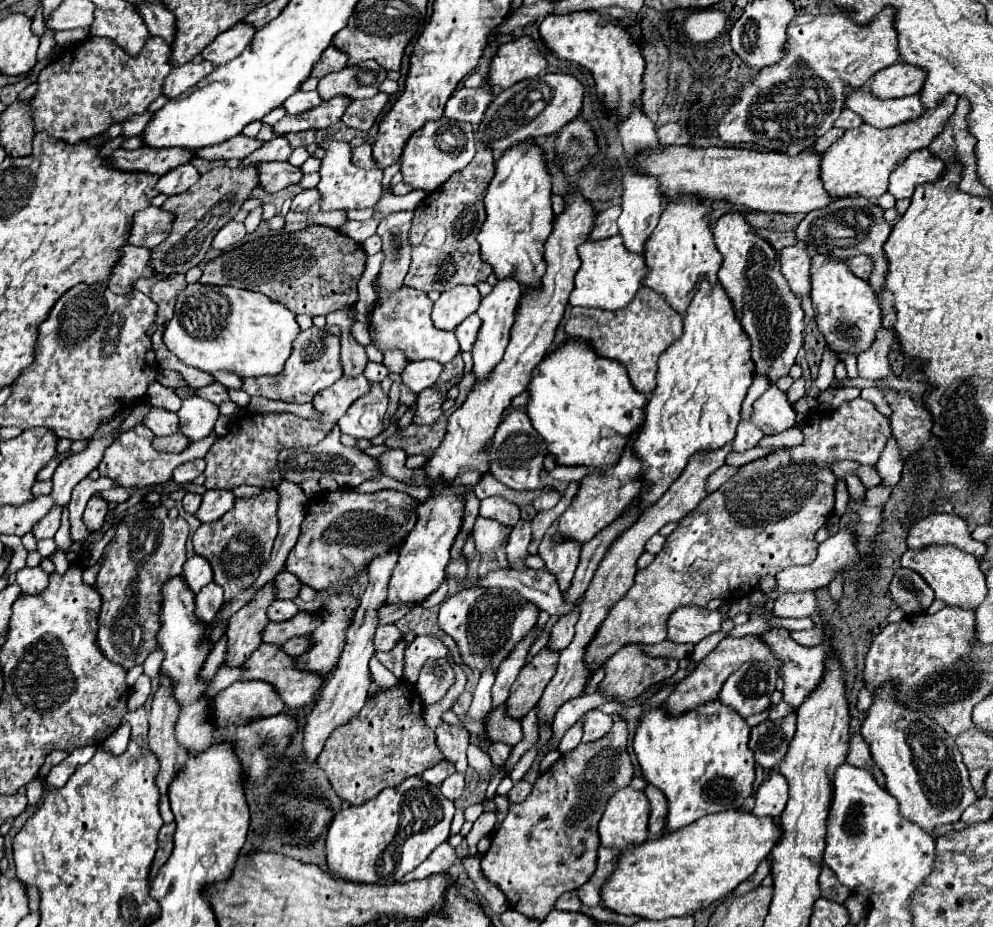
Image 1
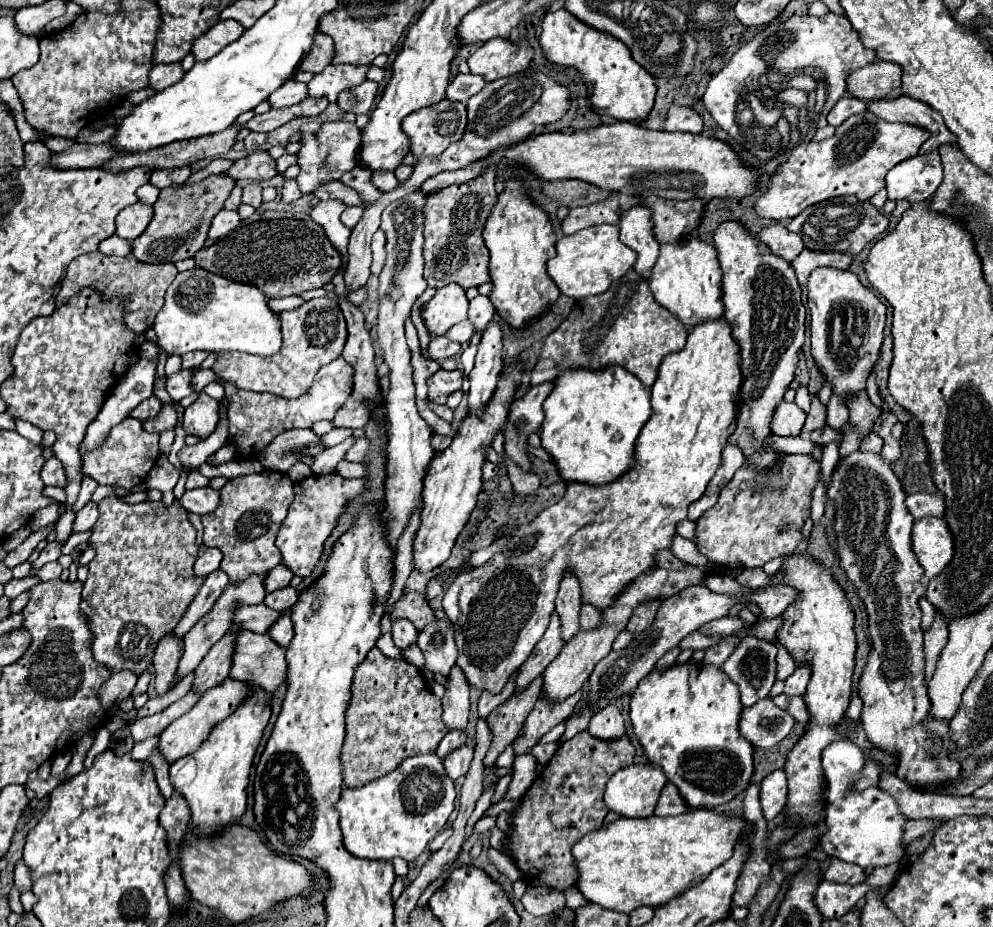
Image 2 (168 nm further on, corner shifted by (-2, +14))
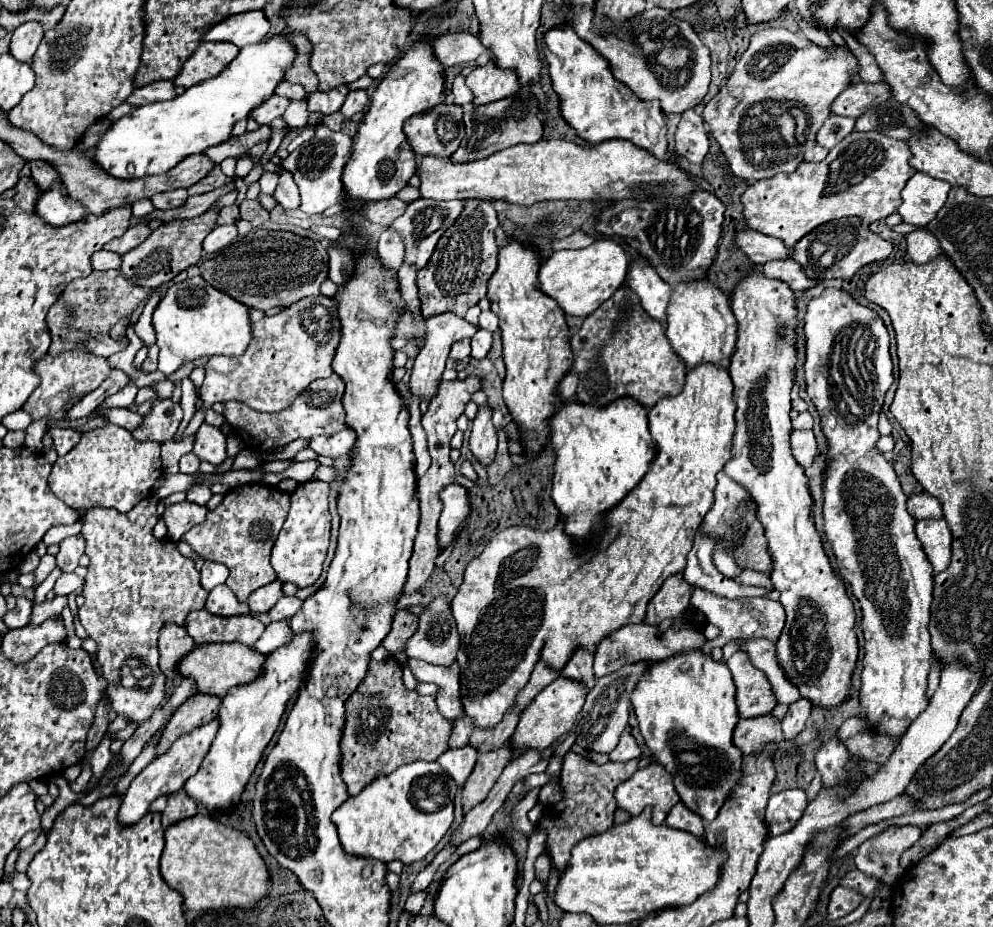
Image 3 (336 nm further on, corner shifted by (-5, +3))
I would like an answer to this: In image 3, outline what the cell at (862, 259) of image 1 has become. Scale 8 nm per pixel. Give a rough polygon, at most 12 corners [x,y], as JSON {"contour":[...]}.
{"contour":[[793,259],[765,263],[767,277],[785,281],[795,293],[817,281],[803,275]]}

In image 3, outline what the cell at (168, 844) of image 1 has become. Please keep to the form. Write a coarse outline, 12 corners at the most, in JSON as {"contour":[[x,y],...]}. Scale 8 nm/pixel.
{"contour":[[183,791],[171,793],[161,813],[163,831],[197,813],[197,805]]}

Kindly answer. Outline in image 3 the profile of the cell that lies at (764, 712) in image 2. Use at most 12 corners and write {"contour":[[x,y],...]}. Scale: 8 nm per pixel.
{"contour":[[771,713],[739,719],[733,743],[743,755],[785,743]]}

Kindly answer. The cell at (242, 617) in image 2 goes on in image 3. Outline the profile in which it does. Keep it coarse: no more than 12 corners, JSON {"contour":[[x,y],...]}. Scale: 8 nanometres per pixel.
{"contour":[[193,611],[187,633],[201,643],[253,647],[265,625],[251,613]]}

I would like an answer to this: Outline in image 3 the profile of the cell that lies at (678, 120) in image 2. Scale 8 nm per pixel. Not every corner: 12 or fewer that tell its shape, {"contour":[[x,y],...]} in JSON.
{"contour":[[695,109],[681,115],[675,153],[701,163],[709,151],[703,119]]}

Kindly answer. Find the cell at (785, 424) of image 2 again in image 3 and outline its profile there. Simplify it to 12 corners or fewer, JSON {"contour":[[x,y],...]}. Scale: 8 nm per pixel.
{"contour":[[791,431],[791,451],[799,465],[813,463],[813,431]]}

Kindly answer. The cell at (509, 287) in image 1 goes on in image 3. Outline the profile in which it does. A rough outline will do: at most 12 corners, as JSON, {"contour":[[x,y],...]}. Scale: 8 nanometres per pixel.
{"contour":[[491,405],[471,421],[469,447],[485,467],[497,451]]}

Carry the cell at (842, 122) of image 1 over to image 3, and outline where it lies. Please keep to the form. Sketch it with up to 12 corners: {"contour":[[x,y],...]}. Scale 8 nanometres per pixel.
{"contour":[[829,115],[817,133],[821,147],[833,149],[853,129],[855,119]]}

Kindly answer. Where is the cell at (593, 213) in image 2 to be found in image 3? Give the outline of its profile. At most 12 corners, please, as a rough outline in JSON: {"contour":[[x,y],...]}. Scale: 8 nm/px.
{"contour":[[575,231],[565,239],[555,239],[553,249],[583,249],[595,237]]}

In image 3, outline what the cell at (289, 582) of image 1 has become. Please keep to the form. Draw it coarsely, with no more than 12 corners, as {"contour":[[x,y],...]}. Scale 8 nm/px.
{"contour":[[277,579],[249,597],[253,613],[267,613],[281,597],[283,583]]}

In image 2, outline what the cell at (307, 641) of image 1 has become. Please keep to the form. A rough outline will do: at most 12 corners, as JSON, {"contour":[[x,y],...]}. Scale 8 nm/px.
{"contour":[[288,614],[272,624],[268,636],[286,648],[294,636]]}

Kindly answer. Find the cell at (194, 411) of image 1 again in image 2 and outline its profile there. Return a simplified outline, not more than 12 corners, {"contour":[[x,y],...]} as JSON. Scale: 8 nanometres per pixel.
{"contour":[[206,396],[184,410],[186,434],[208,438],[218,424],[218,400]]}

